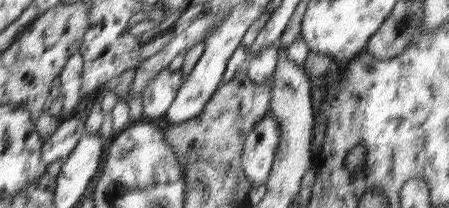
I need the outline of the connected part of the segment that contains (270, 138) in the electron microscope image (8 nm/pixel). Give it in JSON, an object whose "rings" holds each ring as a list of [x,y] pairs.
{"rings":[[[273,115],[264,116],[245,137],[241,164],[253,187],[266,184],[279,139],[279,125]]]}

